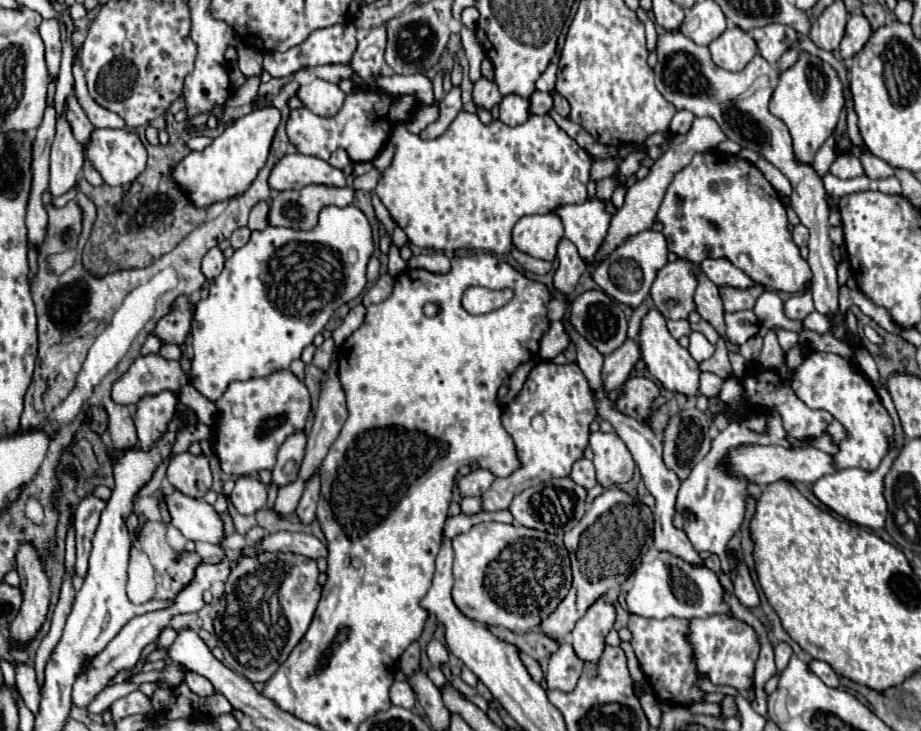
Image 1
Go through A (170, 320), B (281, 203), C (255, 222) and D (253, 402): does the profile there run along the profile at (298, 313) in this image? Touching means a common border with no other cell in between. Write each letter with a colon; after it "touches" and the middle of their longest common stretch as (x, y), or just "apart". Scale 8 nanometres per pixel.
A: touches (190, 328)
B: touches (317, 219)
C: touches (261, 230)
D: touches (250, 378)

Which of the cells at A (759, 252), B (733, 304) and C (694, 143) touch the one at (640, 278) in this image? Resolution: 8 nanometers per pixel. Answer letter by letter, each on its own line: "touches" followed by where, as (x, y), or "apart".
A: touches (665, 240)
B: apart
C: touches (623, 242)

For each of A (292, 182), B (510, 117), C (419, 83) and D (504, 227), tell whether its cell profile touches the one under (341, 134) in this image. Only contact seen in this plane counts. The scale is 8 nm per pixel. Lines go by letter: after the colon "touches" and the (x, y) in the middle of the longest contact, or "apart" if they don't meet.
A: touches (313, 156)
B: apart
C: touches (399, 96)
D: touches (395, 125)

